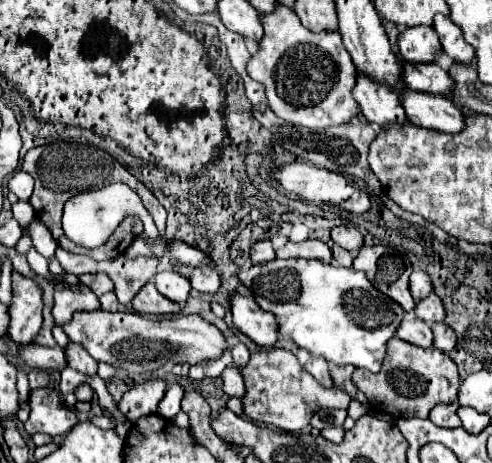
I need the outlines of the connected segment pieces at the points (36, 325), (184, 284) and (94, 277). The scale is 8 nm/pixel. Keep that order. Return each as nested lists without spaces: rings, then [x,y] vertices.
[[[17,270],[11,274],[11,286],[13,286],[13,298],[11,298],[11,326],[9,326],[9,338],[17,346],[31,344],[43,322],[43,300],[41,300],[41,288],[37,282],[25,278]]]
[[[165,270],[165,272],[155,274],[155,288],[165,298],[169,298],[177,304],[185,304],[185,300],[189,298],[189,292],[191,292],[189,280],[175,270]]]
[[[81,274],[79,280],[83,284],[87,284],[97,296],[113,290],[113,282],[111,282],[111,278],[107,274]]]

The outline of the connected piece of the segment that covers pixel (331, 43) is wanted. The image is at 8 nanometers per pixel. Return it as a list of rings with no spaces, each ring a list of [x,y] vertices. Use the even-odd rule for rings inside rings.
[[[279,2],[273,12],[259,14],[259,20],[263,38],[259,50],[247,60],[247,72],[265,86],[271,110],[285,122],[309,130],[349,122],[359,112],[359,104],[351,96],[357,68],[341,42],[341,34],[335,30],[307,30],[297,14]]]

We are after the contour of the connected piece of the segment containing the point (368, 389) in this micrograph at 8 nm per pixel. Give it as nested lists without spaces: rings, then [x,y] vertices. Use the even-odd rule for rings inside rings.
[[[399,338],[389,340],[387,344],[387,356],[383,360],[383,366],[377,374],[369,372],[369,370],[361,370],[357,368],[353,372],[353,382],[355,386],[367,396],[371,408],[375,412],[383,412],[383,414],[391,414],[393,418],[427,418],[431,408],[435,404],[451,404],[457,398],[459,392],[459,374],[457,374],[457,364],[443,352],[439,352],[437,348],[417,348],[413,344],[407,344]]]

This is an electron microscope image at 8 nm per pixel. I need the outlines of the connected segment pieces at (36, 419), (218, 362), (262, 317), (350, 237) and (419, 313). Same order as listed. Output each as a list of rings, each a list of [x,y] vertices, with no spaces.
[[[37,388],[29,394],[29,420],[25,422],[25,430],[29,434],[49,434],[49,436],[63,436],[77,424],[77,414],[65,406],[59,392],[55,388]]]
[[[229,350],[224,351],[219,359],[205,360],[205,362],[203,362],[203,366],[205,366],[205,376],[207,376],[207,378],[220,376],[223,370],[232,364],[232,361],[232,355]]]
[[[231,296],[231,310],[235,326],[257,346],[271,348],[277,342],[279,324],[275,314],[261,310],[253,296]]]
[[[337,226],[331,230],[331,240],[349,252],[357,252],[363,246],[363,236],[353,226]]]
[[[431,294],[427,298],[423,298],[417,306],[415,306],[415,316],[419,320],[425,320],[429,324],[435,322],[443,322],[445,320],[445,306],[441,302],[441,298],[437,294]]]

